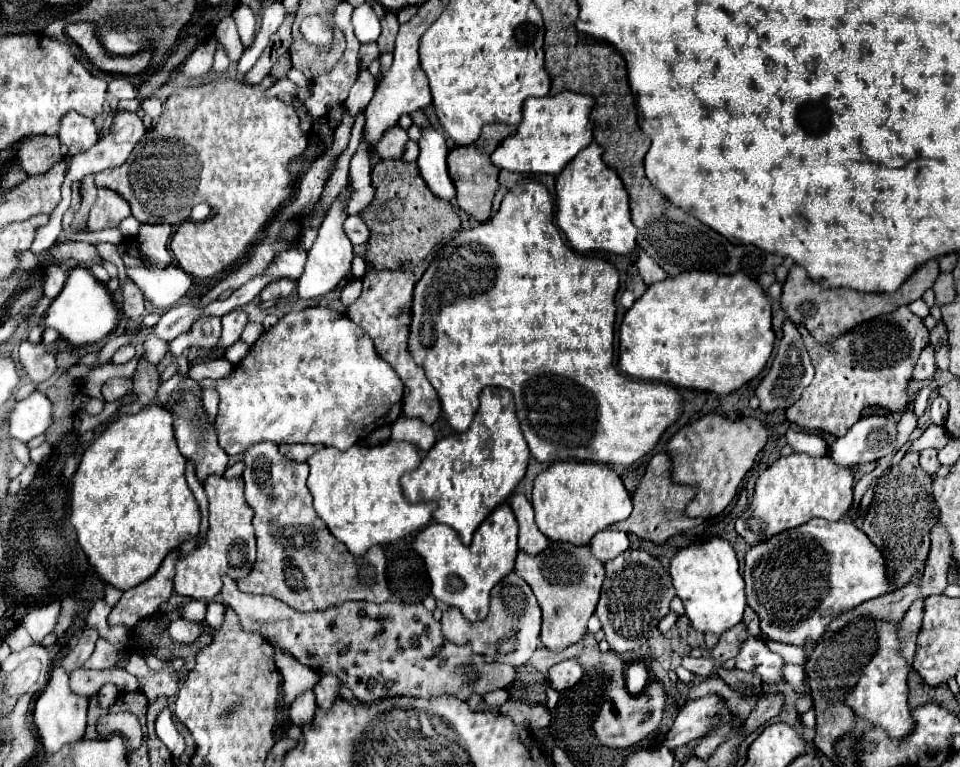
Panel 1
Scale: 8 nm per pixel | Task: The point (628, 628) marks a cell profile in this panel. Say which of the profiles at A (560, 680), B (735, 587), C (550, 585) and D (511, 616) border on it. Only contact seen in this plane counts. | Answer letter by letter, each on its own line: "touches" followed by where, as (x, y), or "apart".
A: apart
B: touches (670, 579)
C: touches (601, 588)
D: apart

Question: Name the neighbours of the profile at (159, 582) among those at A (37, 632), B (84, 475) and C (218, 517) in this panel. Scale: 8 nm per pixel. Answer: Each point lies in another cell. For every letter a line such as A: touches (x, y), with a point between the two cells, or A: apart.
A: apart
B: touches (149, 576)
C: touches (174, 574)

